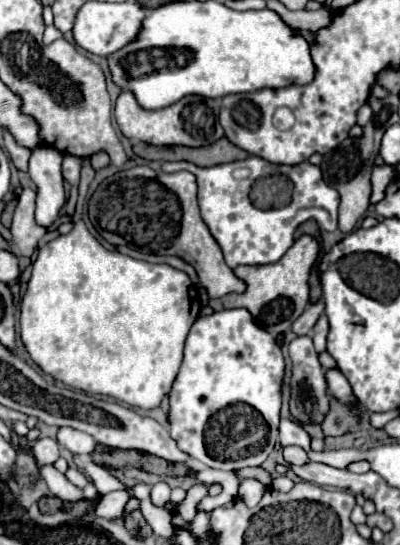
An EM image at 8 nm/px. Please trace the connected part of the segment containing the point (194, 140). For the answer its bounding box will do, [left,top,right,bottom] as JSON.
[115,91,223,147]

